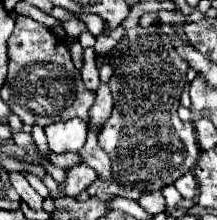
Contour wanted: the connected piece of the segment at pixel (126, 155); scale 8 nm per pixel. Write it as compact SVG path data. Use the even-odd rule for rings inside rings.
M155 24L147 28L141 28L141 26L129 28L125 36L119 40L119 44L115 46L115 50L109 54L109 64L115 68L115 74L109 80L115 108L111 118L103 124L99 132L99 146L111 158L111 178L109 180L97 178L95 182L87 186L87 194L99 200L123 196L137 202L141 194L157 192L173 184L179 176L183 176L195 166L201 154L197 138L195 138L195 128L191 126L191 122L181 122L177 116L179 96L187 86L189 64L175 52L171 38L163 34Z

